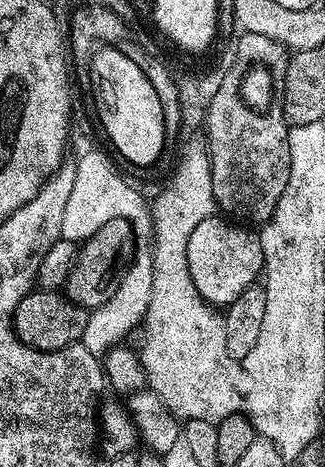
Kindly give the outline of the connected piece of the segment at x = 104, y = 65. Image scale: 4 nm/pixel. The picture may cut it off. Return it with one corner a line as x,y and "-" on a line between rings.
101,45
97,52
89,55
89,75
92,94
97,94
95,99
99,104
96,108
98,124
105,130
110,145
127,162
137,167
151,166
160,157
167,138
163,105
159,105
159,96
151,81
143,77
139,65
135,65
127,53
119,53
119,49
108,45

